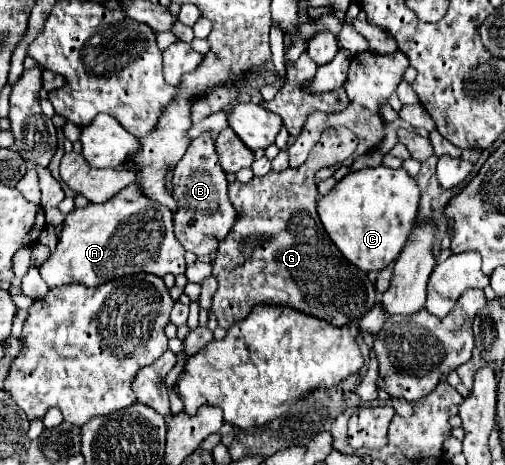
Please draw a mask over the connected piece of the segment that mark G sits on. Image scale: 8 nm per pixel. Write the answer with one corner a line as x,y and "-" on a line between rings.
330,128
322,134
320,142
312,148
308,160
300,168
288,168
284,172
270,170
266,176
254,176
246,184
238,180
228,184
228,196
238,212
238,220
226,240
220,244
214,260
212,276
218,280
218,290
212,298
212,310
218,318
218,326
230,328
232,324
244,320
256,304
290,306
304,314
326,320
334,326
346,326
352,320
360,320
366,312
374,308
374,304
378,302
376,286
370,282
366,272
350,264
330,242
316,214
316,172
320,168
340,164
340,160
348,160
356,150
356,144
358,138
348,128

